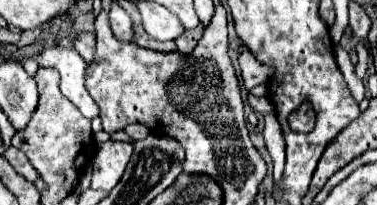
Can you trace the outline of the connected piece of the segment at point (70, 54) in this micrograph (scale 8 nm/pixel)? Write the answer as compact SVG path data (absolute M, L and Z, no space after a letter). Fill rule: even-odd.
M61 46L45 48L37 56L37 62L43 68L55 68L61 74L61 94L65 94L85 118L99 116L99 106L85 88L87 62L75 50Z

